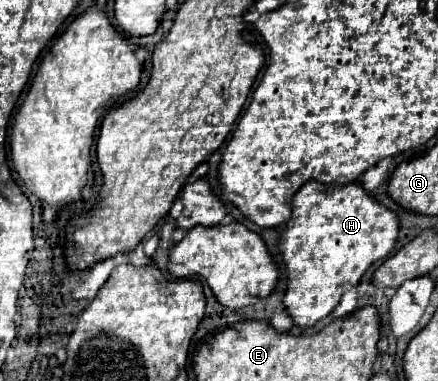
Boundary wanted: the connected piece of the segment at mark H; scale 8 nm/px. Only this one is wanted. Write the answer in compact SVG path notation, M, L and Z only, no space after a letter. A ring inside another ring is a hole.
M307 181L295 193L293 215L279 241L289 277L283 303L295 325L307 329L325 319L339 305L341 295L355 287L375 261L393 251L397 237L399 215L377 203L361 183L333 187Z

